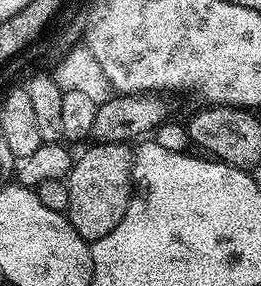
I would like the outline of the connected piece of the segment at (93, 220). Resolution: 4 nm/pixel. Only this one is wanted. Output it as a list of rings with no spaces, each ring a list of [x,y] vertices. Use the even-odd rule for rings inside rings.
[[[96,144],[75,159],[74,166],[66,180],[68,186],[68,219],[70,225],[88,242],[112,234],[120,226],[120,218],[130,205],[130,197],[135,191],[135,153],[130,144]]]

